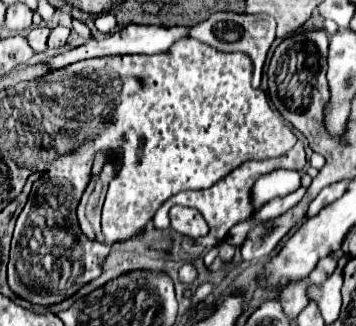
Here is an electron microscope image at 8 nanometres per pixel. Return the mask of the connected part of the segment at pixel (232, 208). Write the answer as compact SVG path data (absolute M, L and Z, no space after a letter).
M298 141L290 151L288 155L282 155L282 157L276 157L276 159L264 159L264 161L246 161L244 165L236 167L232 173L228 173L224 179L220 179L218 183L214 183L210 189L204 189L204 191L186 191L186 193L178 193L174 197L170 197L166 203L162 203L162 207L156 211L156 215L164 215L164 229L170 229L170 219L168 219L168 211L172 205L190 205L190 207L198 207L198 211L202 213L209 226L208 235L202 237L202 243L206 249L210 247L216 247L224 241L224 237L228 235L230 227L242 219L246 219L246 215L252 215L254 207L250 203L250 187L252 183L262 175L262 173L268 173L268 171L274 171L274 169L304 169L306 165L306 151L304 151L304 143Z

